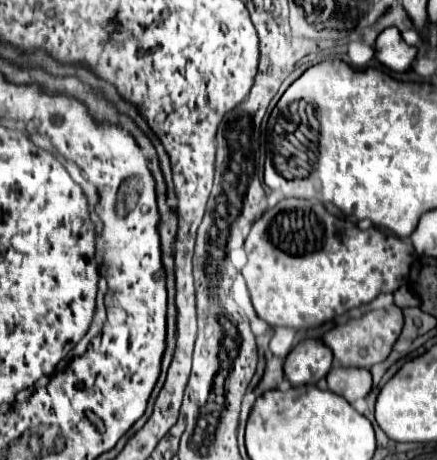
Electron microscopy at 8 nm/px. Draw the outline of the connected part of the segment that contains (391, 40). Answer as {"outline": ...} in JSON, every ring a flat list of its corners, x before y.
{"outline":[[388,27,378,35,374,51,376,51,376,59,394,71,408,71,418,53,416,47,410,47,402,39,396,27]]}

